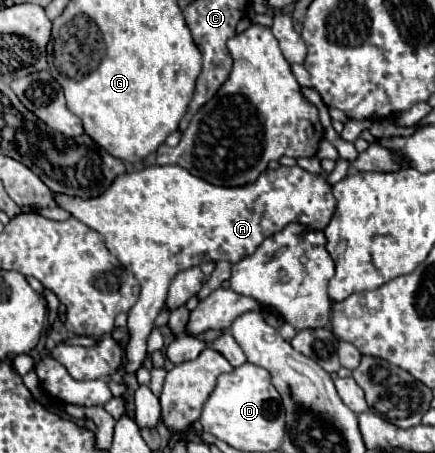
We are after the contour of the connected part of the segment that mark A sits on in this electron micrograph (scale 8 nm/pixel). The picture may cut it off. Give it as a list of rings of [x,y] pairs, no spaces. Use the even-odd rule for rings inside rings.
[[[150,166],[116,176],[104,194],[96,198],[82,200],[78,196],[54,194],[54,200],[76,220],[100,232],[110,254],[142,282],[140,298],[128,312],[130,340],[124,348],[124,370],[128,374],[144,366],[148,336],[158,312],[166,304],[168,286],[178,270],[198,266],[206,260],[238,262],[252,254],[264,238],[284,230],[288,222],[324,230],[336,208],[326,176],[310,174],[300,166],[266,170],[254,186],[240,188],[212,186],[180,166]]]

